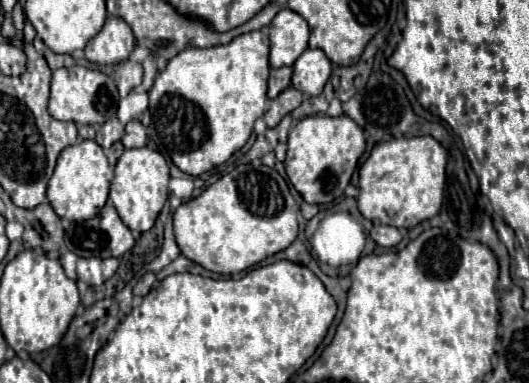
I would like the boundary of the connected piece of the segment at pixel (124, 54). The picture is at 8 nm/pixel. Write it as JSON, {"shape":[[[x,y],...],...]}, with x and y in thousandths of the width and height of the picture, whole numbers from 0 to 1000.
{"shape":[[[202,47],[195,78],[161,120],[161,151],[187,172],[217,172],[244,151],[255,125],[248,73],[229,47]]]}

